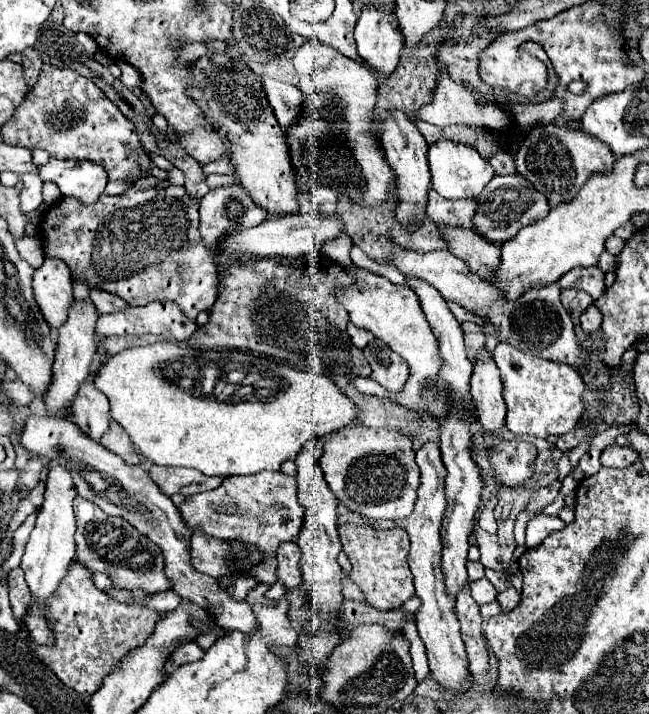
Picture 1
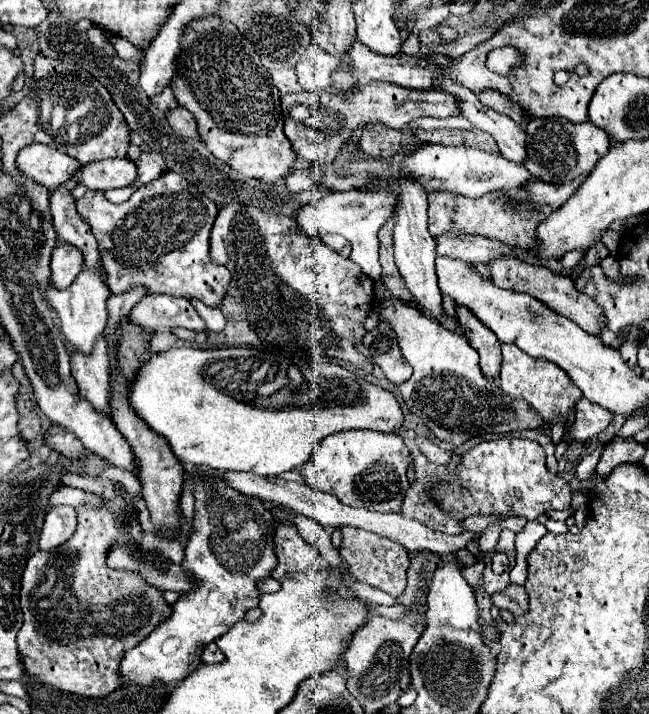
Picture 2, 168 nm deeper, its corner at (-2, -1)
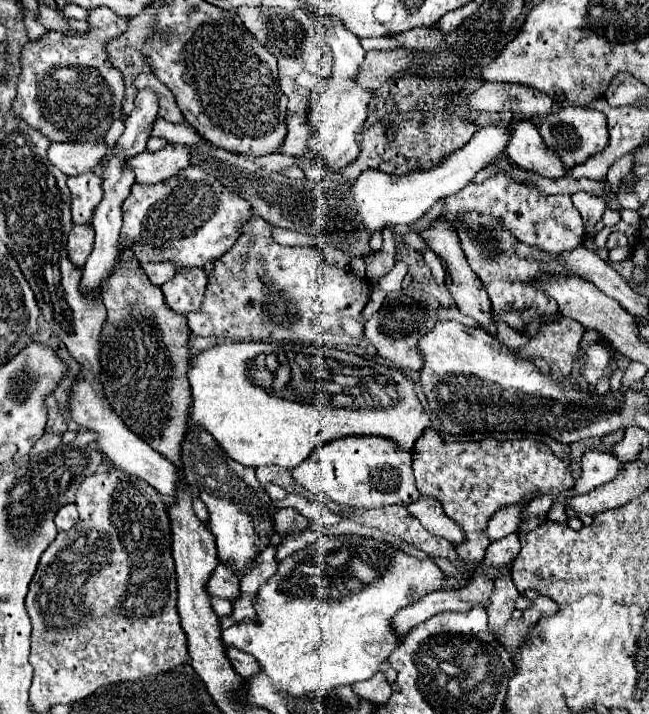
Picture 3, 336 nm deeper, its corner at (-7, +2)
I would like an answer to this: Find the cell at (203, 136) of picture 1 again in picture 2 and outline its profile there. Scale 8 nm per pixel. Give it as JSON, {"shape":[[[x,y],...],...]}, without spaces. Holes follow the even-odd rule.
{"shape":[[[177,106],[177,108],[169,110],[169,112],[167,112],[167,122],[169,122],[169,126],[171,126],[177,134],[187,136],[187,138],[199,138],[199,136],[197,136],[197,124],[195,124],[193,116],[191,116],[185,108]]]}

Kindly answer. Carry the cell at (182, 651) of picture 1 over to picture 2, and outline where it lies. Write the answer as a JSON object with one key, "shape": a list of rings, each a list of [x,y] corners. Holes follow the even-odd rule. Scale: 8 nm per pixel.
{"shape":[[[211,642],[209,646],[205,646],[205,650],[203,650],[203,662],[205,662],[205,664],[219,664],[221,660],[225,660],[225,656],[223,656],[223,652],[217,648],[215,642]]]}

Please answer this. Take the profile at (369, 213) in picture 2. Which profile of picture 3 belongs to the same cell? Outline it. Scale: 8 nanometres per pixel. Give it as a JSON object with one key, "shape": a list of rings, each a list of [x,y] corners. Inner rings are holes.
{"shape":[[[488,125],[476,131],[472,141],[468,141],[462,149],[458,149],[450,157],[444,157],[444,161],[430,171],[410,171],[404,175],[394,175],[384,173],[380,169],[366,169],[350,187],[350,195],[356,203],[354,221],[358,221],[370,237],[382,231],[384,227],[414,225],[436,201],[458,193],[472,181],[472,177],[480,169],[490,165],[490,161],[494,161],[498,153],[504,153],[508,137],[510,137],[508,129]]]}

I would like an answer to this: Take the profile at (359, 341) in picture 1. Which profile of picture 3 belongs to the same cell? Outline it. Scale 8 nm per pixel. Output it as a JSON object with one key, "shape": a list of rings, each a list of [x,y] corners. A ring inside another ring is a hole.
{"shape":[[[396,263],[394,269],[390,273],[386,273],[384,277],[378,279],[378,287],[384,295],[390,295],[394,291],[400,291],[402,289],[402,279],[406,275],[406,265],[404,263]]]}

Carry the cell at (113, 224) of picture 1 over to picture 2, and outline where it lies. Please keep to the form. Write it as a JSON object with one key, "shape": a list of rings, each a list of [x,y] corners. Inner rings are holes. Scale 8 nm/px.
{"shape":[[[107,158],[101,162],[85,164],[75,172],[75,178],[79,178],[79,184],[89,188],[89,192],[77,200],[77,210],[83,216],[83,220],[89,222],[93,228],[93,234],[99,242],[103,268],[109,274],[109,288],[113,294],[121,294],[135,288],[137,284],[143,284],[149,288],[151,294],[185,296],[189,300],[199,298],[211,308],[217,308],[223,302],[231,282],[231,272],[225,266],[213,264],[209,258],[209,234],[219,208],[213,200],[201,194],[197,186],[189,184],[181,174],[165,172],[157,180],[139,186],[127,202],[113,204],[101,192],[107,188],[125,188],[137,180],[137,166],[129,158]]]}

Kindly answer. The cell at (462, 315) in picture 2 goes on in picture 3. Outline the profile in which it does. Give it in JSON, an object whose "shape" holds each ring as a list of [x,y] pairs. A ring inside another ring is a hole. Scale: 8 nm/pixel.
{"shape":[[[434,221],[434,223],[422,233],[422,237],[426,239],[428,247],[438,255],[438,259],[442,261],[442,265],[444,265],[444,269],[446,269],[446,287],[448,287],[448,291],[452,293],[452,297],[454,297],[458,309],[460,309],[464,315],[472,317],[472,319],[478,323],[478,327],[482,327],[484,331],[496,335],[498,327],[496,327],[496,321],[494,321],[494,315],[492,315],[492,305],[490,305],[490,301],[488,301],[488,295],[486,295],[486,291],[484,291],[482,281],[476,277],[476,273],[470,269],[470,265],[468,265],[468,261],[466,261],[466,255],[464,255],[462,247],[460,247],[460,239],[458,239],[456,231],[454,231],[454,229],[446,229],[446,225],[442,225],[442,221]]]}

